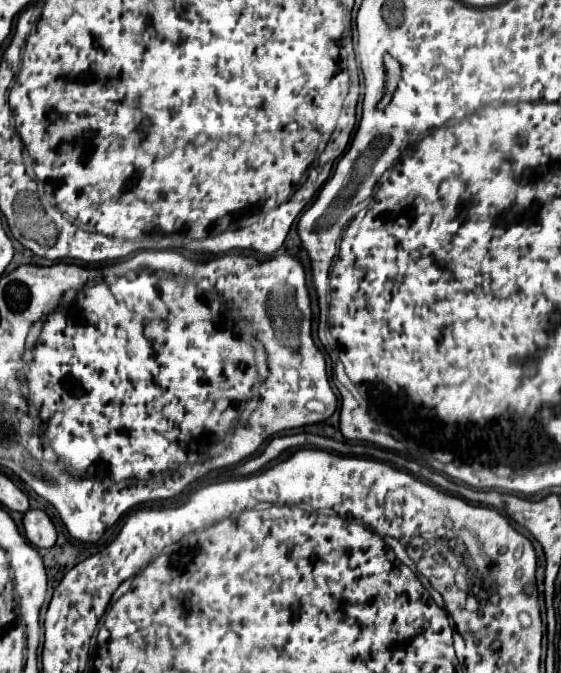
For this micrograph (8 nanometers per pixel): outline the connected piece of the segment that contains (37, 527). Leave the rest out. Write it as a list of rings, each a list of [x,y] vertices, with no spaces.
[[[28,510],[24,514],[24,532],[28,542],[38,548],[52,548],[58,538],[52,520],[42,510]]]

